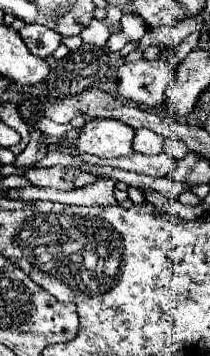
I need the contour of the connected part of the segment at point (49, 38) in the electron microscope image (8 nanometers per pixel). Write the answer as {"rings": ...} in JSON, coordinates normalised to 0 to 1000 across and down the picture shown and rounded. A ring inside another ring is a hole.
{"rings":[[[124,67],[95,84],[105,112],[124,118],[124,129],[143,135],[143,146],[162,146],[171,157],[238,157],[276,129],[286,129],[286,96],[200,73],[200,67]]]}

